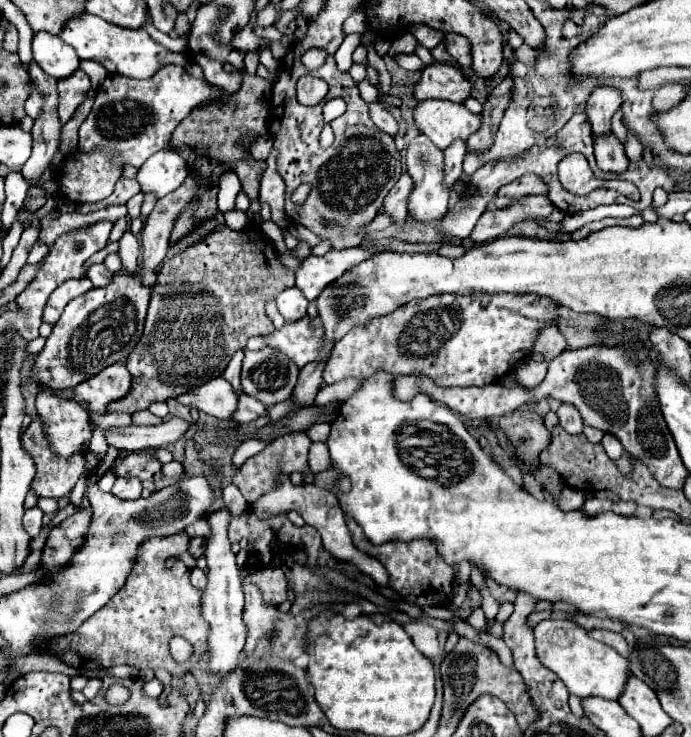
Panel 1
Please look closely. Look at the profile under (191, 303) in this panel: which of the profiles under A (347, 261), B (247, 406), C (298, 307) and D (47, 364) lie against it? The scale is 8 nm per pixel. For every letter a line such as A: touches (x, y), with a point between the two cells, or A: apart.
A: touches (294, 278)
B: apart
C: touches (285, 290)
D: touches (143, 326)

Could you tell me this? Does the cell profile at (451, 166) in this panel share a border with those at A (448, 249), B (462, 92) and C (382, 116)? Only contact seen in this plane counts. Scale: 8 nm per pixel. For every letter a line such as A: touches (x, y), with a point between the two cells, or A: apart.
A: apart
B: apart
C: apart

